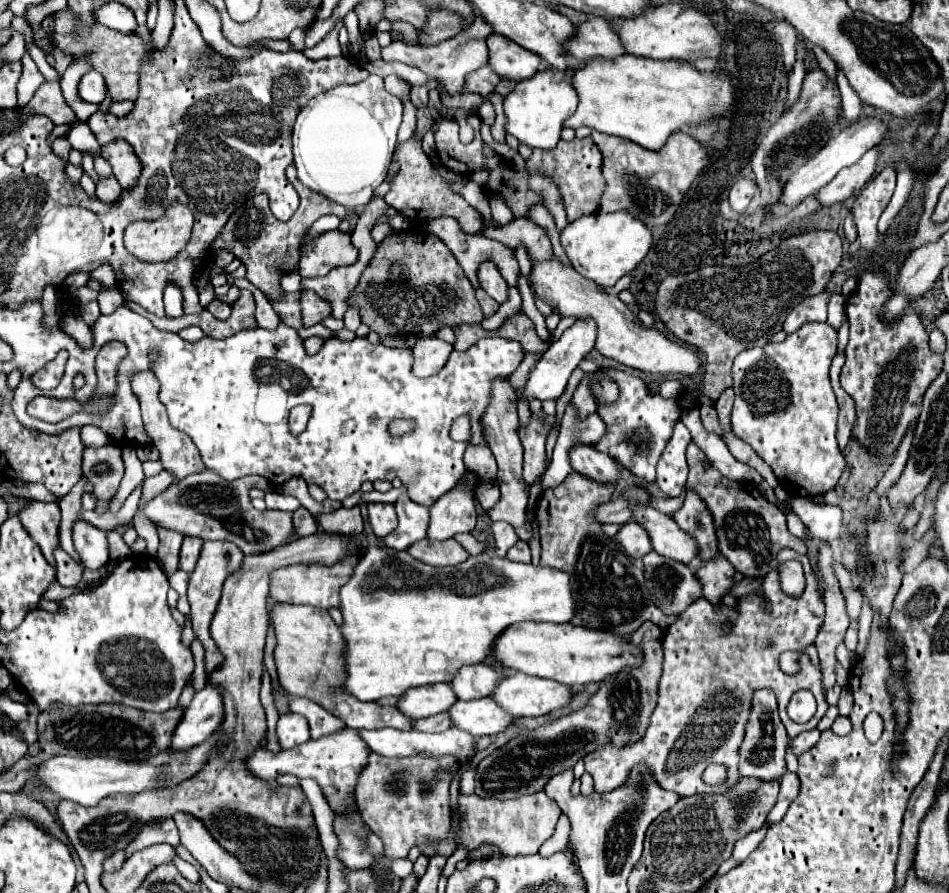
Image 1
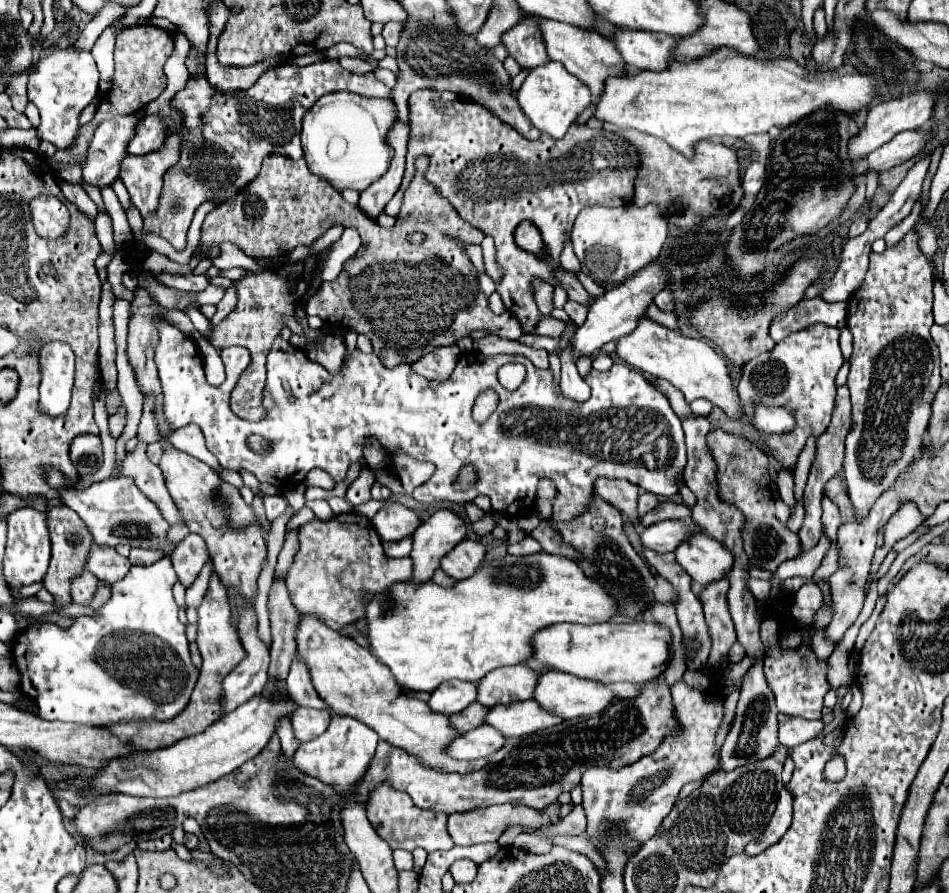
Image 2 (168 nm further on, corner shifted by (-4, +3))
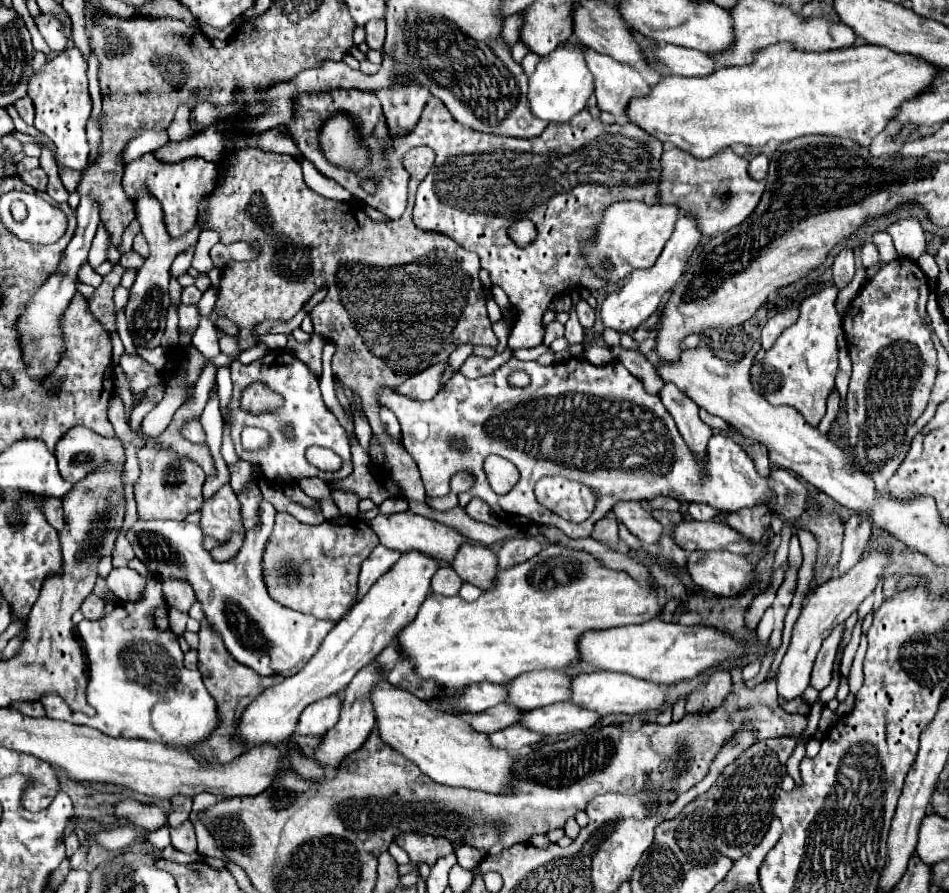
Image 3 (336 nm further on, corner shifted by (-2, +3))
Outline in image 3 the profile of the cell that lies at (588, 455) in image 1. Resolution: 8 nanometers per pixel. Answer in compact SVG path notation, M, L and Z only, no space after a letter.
M627 500L627 502L617 502L613 506L613 514L617 516L619 522L623 522L631 534L635 534L643 544L657 544L659 536L663 532L663 526L651 516L651 512L645 508L645 504Z

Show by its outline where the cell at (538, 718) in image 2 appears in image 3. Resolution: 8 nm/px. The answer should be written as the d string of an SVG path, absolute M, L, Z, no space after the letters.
M555 702L535 710L521 712L519 724L535 734L565 734L575 730L587 730L601 716L585 708L573 706L571 702Z

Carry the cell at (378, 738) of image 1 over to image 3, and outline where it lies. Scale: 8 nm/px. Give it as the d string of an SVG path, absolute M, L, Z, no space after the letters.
M507 726L503 730L497 730L493 734L489 734L489 742L493 748L503 748L507 752L517 752L521 746L531 746L533 742L541 740L541 734L533 734L529 730L525 730L523 726Z

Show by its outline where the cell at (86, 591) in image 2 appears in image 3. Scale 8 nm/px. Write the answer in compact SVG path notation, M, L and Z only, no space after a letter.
M89 594L81 604L81 612L87 620L99 620L103 614L103 608L105 608L105 602L95 594Z

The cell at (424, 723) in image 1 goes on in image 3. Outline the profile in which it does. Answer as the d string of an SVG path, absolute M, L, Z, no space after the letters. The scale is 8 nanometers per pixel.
M497 704L485 712L471 716L471 726L481 734L491 734L495 730L501 730L505 726L511 726L517 722L519 710L513 710L509 704Z

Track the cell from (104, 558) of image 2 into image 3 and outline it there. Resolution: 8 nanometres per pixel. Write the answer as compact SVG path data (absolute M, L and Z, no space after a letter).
M113 568L105 578L107 588L121 600L133 600L141 596L141 586L145 586L145 576L131 568Z

